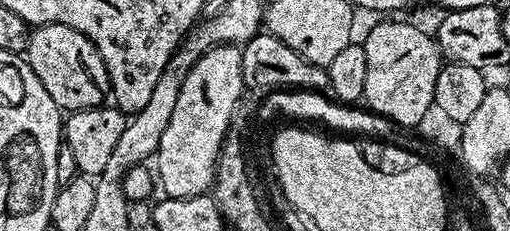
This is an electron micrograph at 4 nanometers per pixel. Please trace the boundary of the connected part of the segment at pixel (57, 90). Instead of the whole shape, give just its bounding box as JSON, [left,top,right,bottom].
[25,24,111,111]

